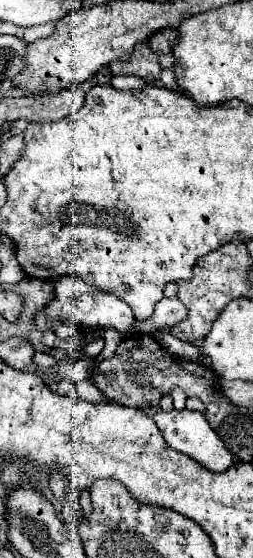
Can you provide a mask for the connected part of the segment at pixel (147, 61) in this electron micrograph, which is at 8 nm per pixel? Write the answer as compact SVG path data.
M138 43L128 61L112 61L110 69L114 75L136 75L140 79L144 79L146 83L154 83L160 77L160 63L158 57L150 51L150 47Z

